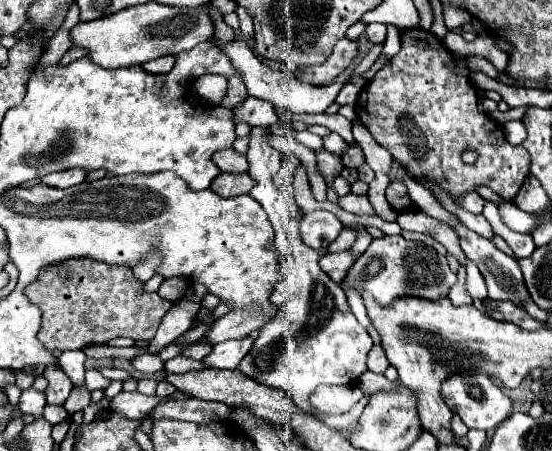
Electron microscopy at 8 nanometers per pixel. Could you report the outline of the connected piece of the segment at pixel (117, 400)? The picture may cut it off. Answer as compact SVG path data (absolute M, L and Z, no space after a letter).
M138 391L117 394L110 403L110 409L126 415L129 419L142 419L148 411L151 411L160 402L156 396L147 396Z

